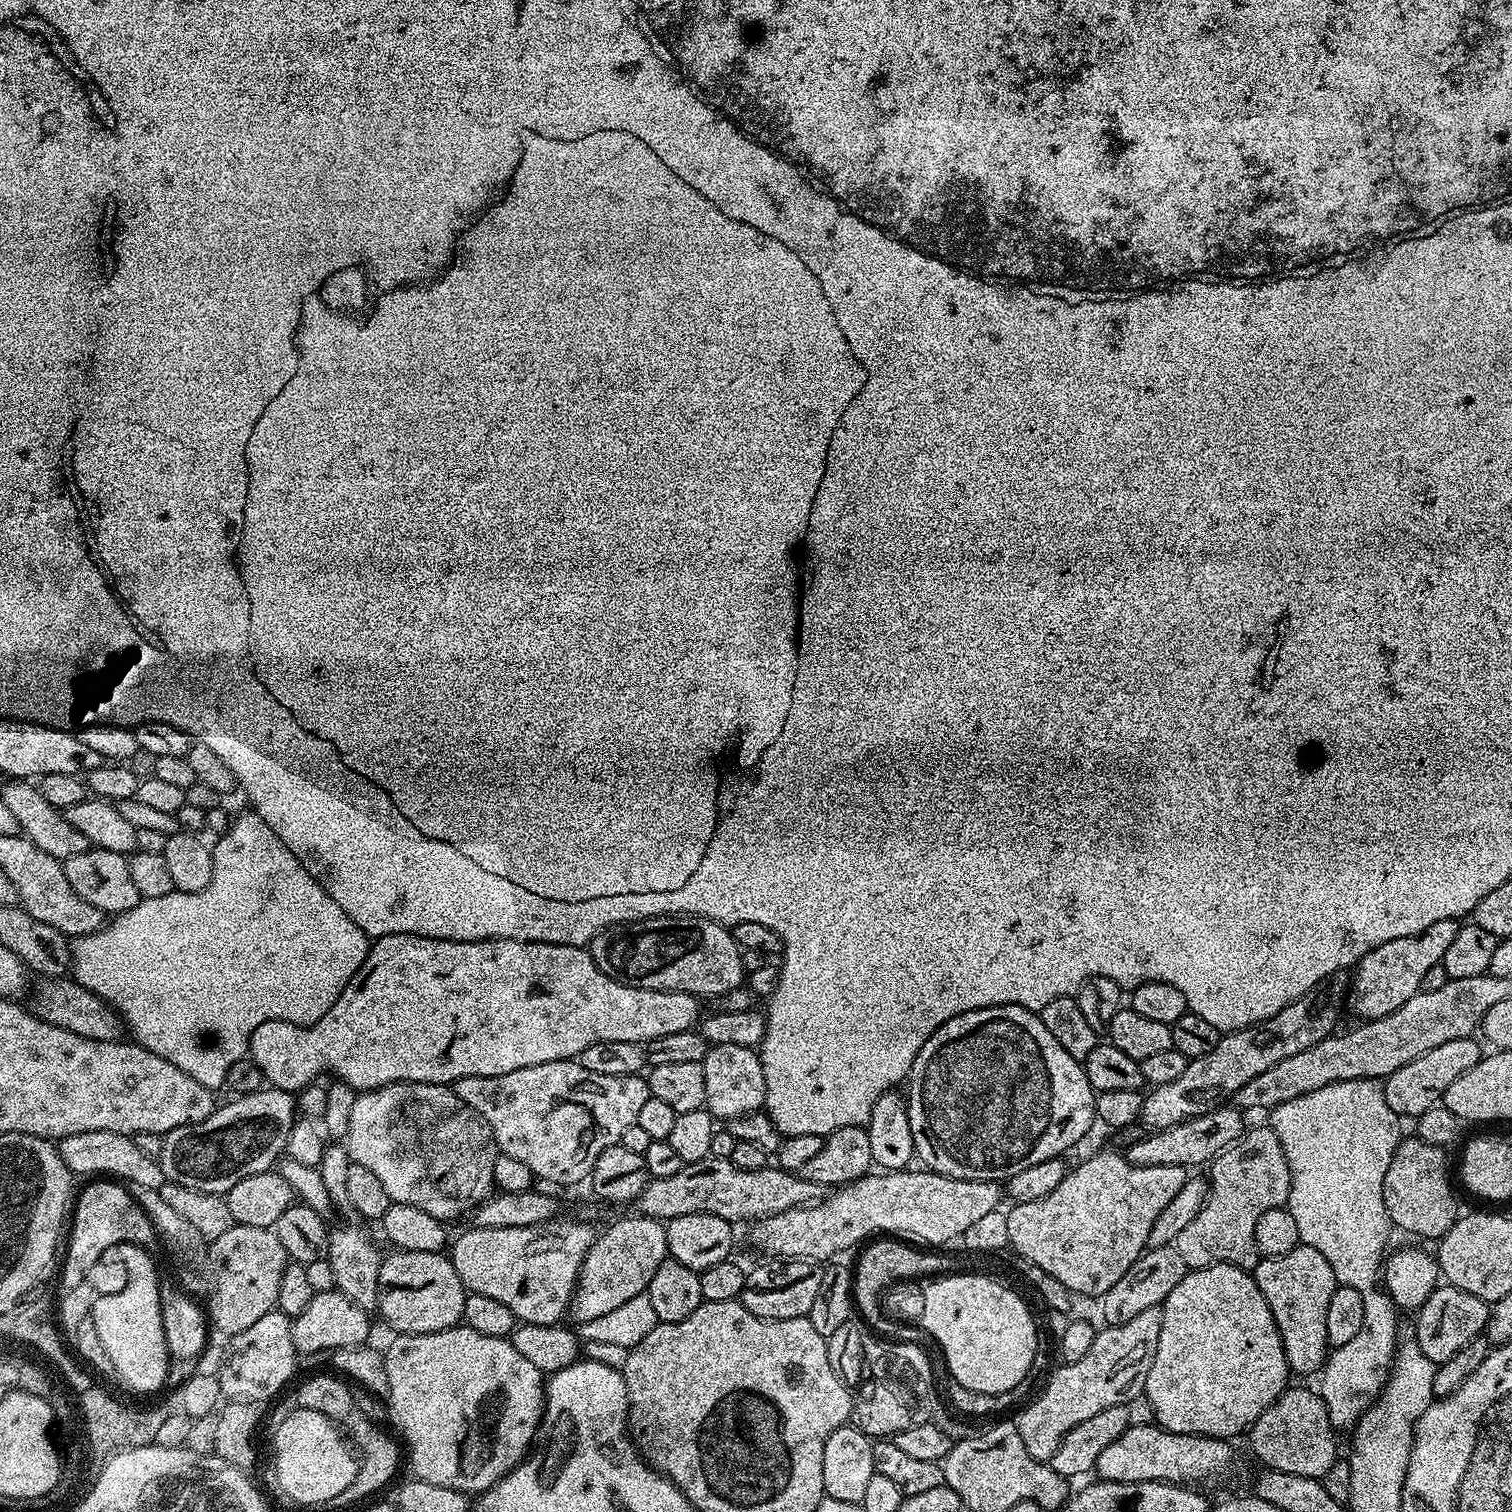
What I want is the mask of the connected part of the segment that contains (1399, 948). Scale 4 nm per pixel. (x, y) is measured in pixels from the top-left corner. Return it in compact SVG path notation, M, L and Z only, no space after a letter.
M1460 920L1434 922L1434 926L1426 926L1426 930L1418 934L1382 942L1382 946L1363 956L1351 973L1350 991L1346 997L1350 1008L1352 1004L1353 1014L1360 1016L1356 1018L1364 1022L1377 1020L1386 1014L1394 1014L1398 1006L1406 1006L1406 1002L1421 991L1422 978L1426 978L1427 972L1442 963L1446 949L1454 943L1461 927Z

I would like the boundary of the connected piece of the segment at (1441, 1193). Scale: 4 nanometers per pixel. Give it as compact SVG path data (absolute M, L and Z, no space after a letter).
M1401 1139L1394 1150L1394 1158L1390 1158L1390 1170L1386 1170L1384 1201L1388 1219L1412 1236L1425 1236L1436 1242L1458 1219L1456 1196L1452 1193L1452 1180L1448 1177L1449 1153L1425 1140L1411 1139Z

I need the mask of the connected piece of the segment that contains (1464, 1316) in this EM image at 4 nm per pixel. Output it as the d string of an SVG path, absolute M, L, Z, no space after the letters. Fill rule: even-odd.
M1441 1283L1415 1313L1414 1338L1422 1354L1426 1354L1426 1358L1430 1358L1430 1362L1435 1365L1454 1358L1454 1354L1458 1354L1458 1350L1462 1350L1466 1342L1470 1342L1485 1331L1489 1309L1489 1301L1478 1298L1474 1294L1466 1294L1466 1290L1458 1290L1450 1283Z

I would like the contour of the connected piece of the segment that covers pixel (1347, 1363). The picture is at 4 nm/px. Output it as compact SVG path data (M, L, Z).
M1383 1287L1367 1288L1362 1294L1362 1326L1358 1335L1346 1346L1331 1349L1319 1373L1318 1391L1324 1400L1328 1417L1333 1429L1347 1428L1352 1430L1360 1417L1373 1403L1384 1388L1389 1371L1396 1356L1398 1339L1396 1340L1396 1315L1398 1309L1392 1303L1391 1296Z

